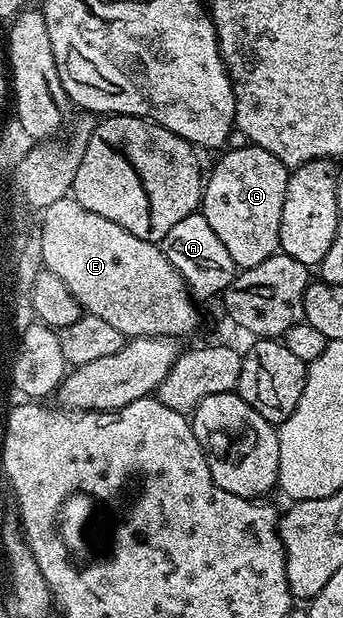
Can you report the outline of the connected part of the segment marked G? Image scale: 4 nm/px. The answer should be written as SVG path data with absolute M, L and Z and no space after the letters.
M241 143L238 149L228 149L220 154L222 157L214 163L213 170L210 173L208 170L204 178L199 211L205 216L207 223L211 223L211 231L219 235L223 247L227 247L238 270L250 269L255 267L255 263L263 263L263 259L278 252L283 199L287 191L290 170L282 161L275 159L271 151L263 151L263 147L258 145Z

